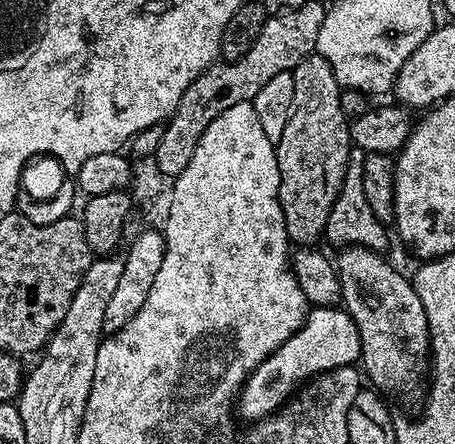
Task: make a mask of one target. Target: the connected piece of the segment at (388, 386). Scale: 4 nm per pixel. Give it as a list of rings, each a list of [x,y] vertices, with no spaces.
[[[360,246],[345,248],[338,260],[343,308],[351,315],[360,332],[360,356],[362,373],[370,380],[371,388],[392,397],[412,397],[424,389],[424,380],[430,377],[430,336],[426,311],[422,299],[416,294],[416,286],[386,263],[379,252],[363,249]]]

